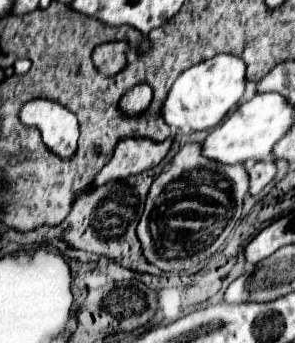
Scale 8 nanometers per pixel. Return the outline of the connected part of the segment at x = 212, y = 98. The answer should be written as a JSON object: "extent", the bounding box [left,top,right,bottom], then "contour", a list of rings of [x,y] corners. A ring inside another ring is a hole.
{"extent":[161,55,245,131],"contour":[[[215,55],[207,61],[201,61],[181,73],[173,87],[169,89],[161,117],[173,129],[183,131],[203,131],[213,129],[223,121],[223,117],[237,105],[245,91],[245,63],[233,55]]]}

